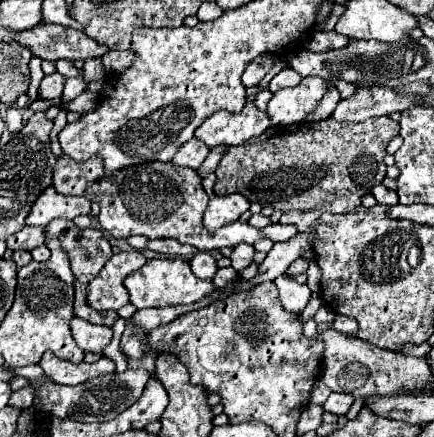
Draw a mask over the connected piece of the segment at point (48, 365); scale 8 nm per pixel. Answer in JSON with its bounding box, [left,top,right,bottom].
[38,351,114,385]

